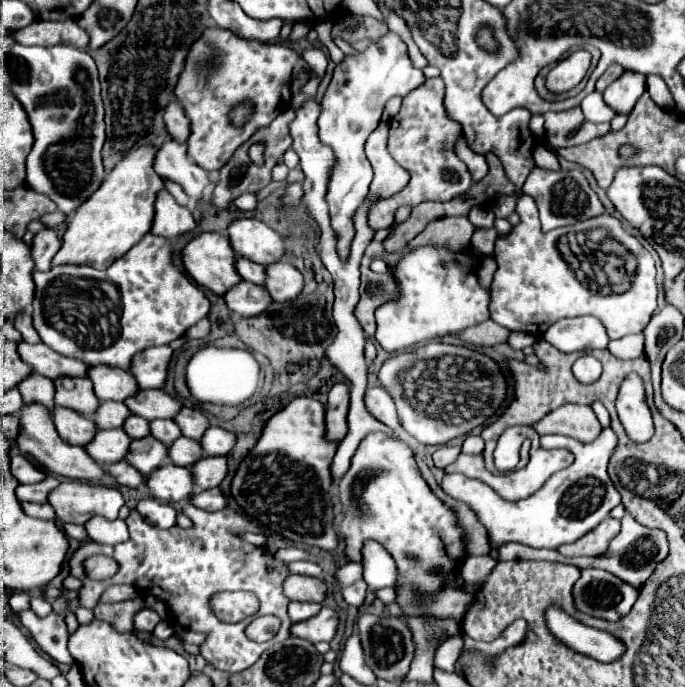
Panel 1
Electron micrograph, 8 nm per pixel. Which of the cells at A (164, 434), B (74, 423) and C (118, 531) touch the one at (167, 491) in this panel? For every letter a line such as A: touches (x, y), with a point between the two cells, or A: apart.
A: apart
B: apart
C: apart

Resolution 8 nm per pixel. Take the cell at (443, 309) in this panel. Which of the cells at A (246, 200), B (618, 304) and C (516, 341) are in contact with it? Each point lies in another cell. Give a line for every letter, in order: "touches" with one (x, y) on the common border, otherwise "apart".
A: apart
B: touches (489, 303)
C: apart

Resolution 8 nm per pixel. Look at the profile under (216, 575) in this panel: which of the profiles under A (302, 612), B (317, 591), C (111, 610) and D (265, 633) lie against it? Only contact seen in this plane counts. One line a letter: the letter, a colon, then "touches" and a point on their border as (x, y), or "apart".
A: touches (287, 612)
B: touches (282, 589)
C: touches (159, 599)
D: touches (271, 637)

